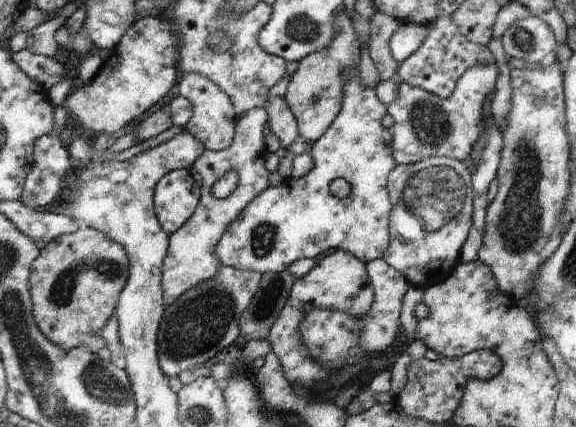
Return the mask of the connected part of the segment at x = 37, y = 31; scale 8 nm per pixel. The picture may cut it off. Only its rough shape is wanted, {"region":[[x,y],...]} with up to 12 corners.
{"region":[[58,16],[32,28],[27,50],[54,57],[59,46],[56,30],[64,27]]}

